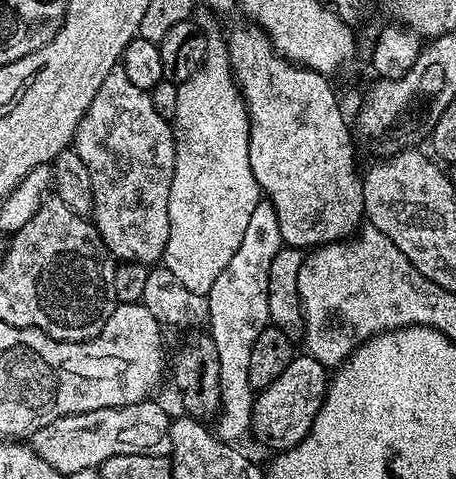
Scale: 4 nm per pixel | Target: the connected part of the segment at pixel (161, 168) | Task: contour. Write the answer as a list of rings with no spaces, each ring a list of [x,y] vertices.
[[[119,65],[104,77],[88,113],[80,121],[74,135],[73,150],[80,153],[88,174],[92,177],[92,222],[100,233],[104,245],[115,260],[128,263],[154,265],[166,253],[168,245],[168,193],[172,189],[174,176],[174,127],[160,114],[150,100],[151,92],[140,89],[128,81],[128,73]]]

